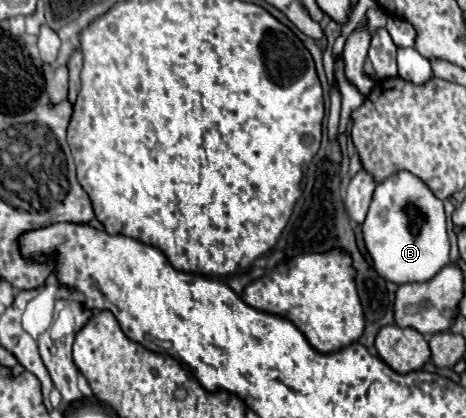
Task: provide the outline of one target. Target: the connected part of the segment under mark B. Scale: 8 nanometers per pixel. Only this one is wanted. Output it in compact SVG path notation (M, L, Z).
M406 170L376 184L362 232L376 272L394 284L426 282L450 262L444 204L428 190L424 180Z

